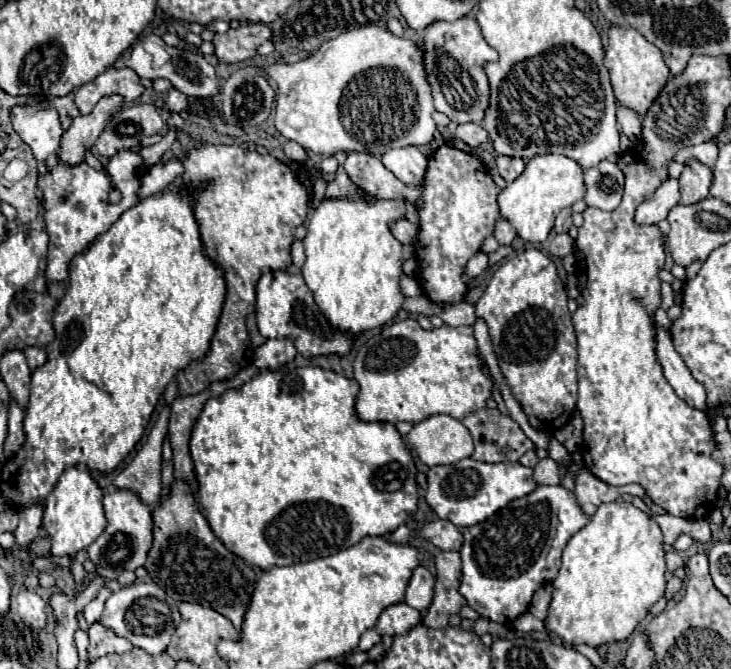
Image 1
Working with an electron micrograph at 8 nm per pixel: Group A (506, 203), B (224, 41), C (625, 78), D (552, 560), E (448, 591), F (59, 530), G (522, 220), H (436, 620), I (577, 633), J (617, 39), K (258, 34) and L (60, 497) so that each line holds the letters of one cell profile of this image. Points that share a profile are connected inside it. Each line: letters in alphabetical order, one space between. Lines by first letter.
A G
B K
C J
D
E H
F L
I

